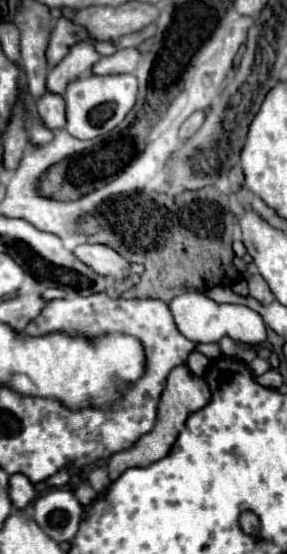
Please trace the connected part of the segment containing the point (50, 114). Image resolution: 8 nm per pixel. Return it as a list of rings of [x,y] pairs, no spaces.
[[[46,91],[46,95],[42,99],[38,99],[36,103],[38,107],[38,115],[40,115],[40,121],[56,131],[56,129],[62,129],[64,127],[64,119],[66,119],[66,111],[64,111],[64,99],[60,95],[52,95]]]

